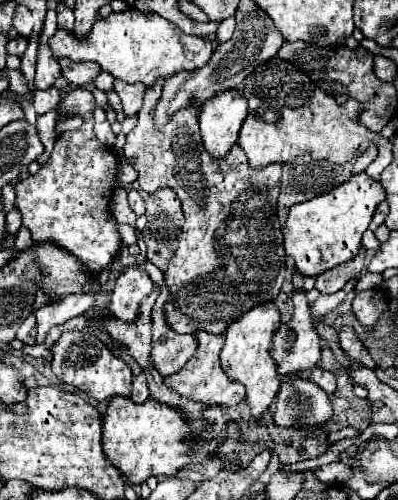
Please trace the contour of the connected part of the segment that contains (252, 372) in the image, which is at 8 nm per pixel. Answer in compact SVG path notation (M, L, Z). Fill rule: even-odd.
M268 301L268 303L260 303L258 307L252 307L246 315L230 323L230 327L224 331L224 347L220 353L222 367L230 375L230 379L236 379L246 387L246 401L256 419L264 415L264 411L270 407L270 403L274 401L280 389L276 361L270 355L272 337L280 327L280 323L282 323L282 313L278 305L274 301Z

